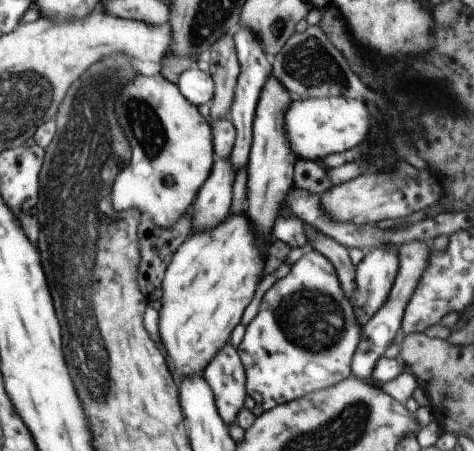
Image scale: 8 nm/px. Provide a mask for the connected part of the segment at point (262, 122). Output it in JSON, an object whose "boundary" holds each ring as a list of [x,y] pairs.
{"boundary":[[[272,74],[266,79],[260,99],[256,106],[253,123],[252,149],[248,161],[248,217],[252,219],[260,237],[266,237],[272,229],[276,217],[280,217],[280,207],[286,191],[292,187],[292,171],[296,155],[290,149],[290,141],[284,133],[284,113],[290,105],[293,95]]]}

